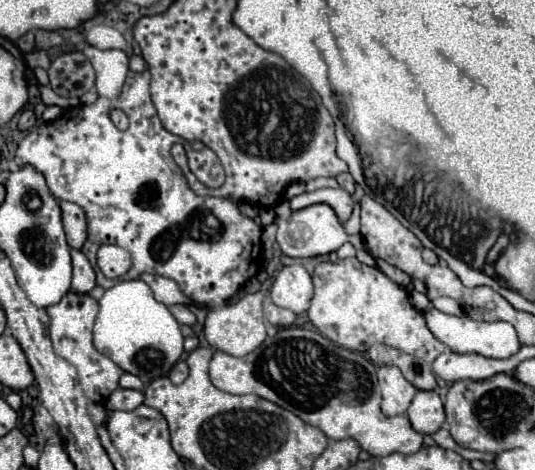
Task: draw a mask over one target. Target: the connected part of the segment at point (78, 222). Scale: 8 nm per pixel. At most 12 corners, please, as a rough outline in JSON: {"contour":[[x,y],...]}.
{"contour":[[61,202],[63,228],[71,248],[87,240],[87,218],[83,208]]}

